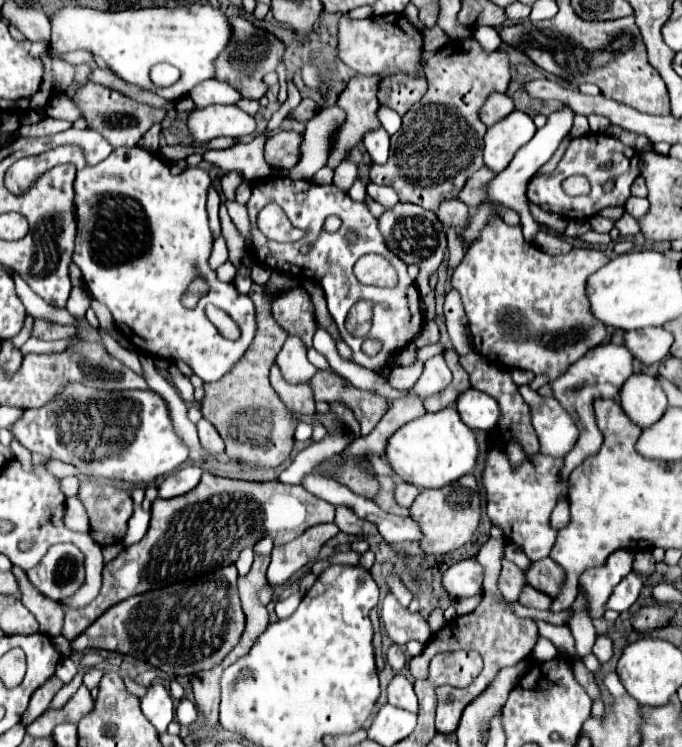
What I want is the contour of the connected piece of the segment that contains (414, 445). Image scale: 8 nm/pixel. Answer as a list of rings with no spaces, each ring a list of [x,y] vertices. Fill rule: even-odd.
[[[443,408],[433,414],[425,414],[401,426],[387,442],[387,460],[395,474],[415,484],[417,488],[443,488],[457,478],[473,472],[479,456],[479,444],[475,432],[467,428],[455,408]]]

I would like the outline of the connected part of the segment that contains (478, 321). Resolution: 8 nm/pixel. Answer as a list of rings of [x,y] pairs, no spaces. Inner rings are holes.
[[[501,218],[491,220],[481,238],[477,238],[463,256],[463,262],[451,276],[451,286],[461,292],[461,302],[473,334],[473,350],[483,354],[491,362],[499,362],[507,368],[531,370],[535,376],[547,376],[553,382],[559,374],[565,374],[583,354],[599,346],[607,338],[607,326],[591,314],[587,298],[587,278],[605,266],[609,258],[595,248],[573,248],[563,256],[543,254],[537,246],[531,246],[521,232],[521,226],[507,226]]]

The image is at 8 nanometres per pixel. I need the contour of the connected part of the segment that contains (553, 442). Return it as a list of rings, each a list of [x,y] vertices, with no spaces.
[[[528,385],[519,386],[519,392],[531,406],[531,424],[539,436],[541,452],[555,458],[565,456],[579,438],[579,428],[573,418],[555,398],[543,398]]]

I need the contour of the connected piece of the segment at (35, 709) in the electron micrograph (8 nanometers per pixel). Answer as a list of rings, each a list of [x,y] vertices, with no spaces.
[[[51,676],[47,682],[43,682],[43,686],[39,686],[33,696],[31,696],[31,702],[29,702],[29,708],[23,716],[23,726],[29,726],[35,718],[39,718],[51,704],[51,698],[61,690],[63,682],[57,678],[57,676]]]

